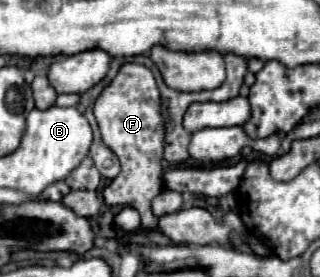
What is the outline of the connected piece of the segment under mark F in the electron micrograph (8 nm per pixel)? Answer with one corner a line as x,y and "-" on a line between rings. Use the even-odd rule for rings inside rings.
127,63
117,77
99,95
93,107
103,143
113,149
121,161
121,175
103,189
107,205
129,205
139,211
141,227
157,229
157,217
151,211
151,201
163,191
163,139
165,119
161,113
161,93
153,73
145,65

